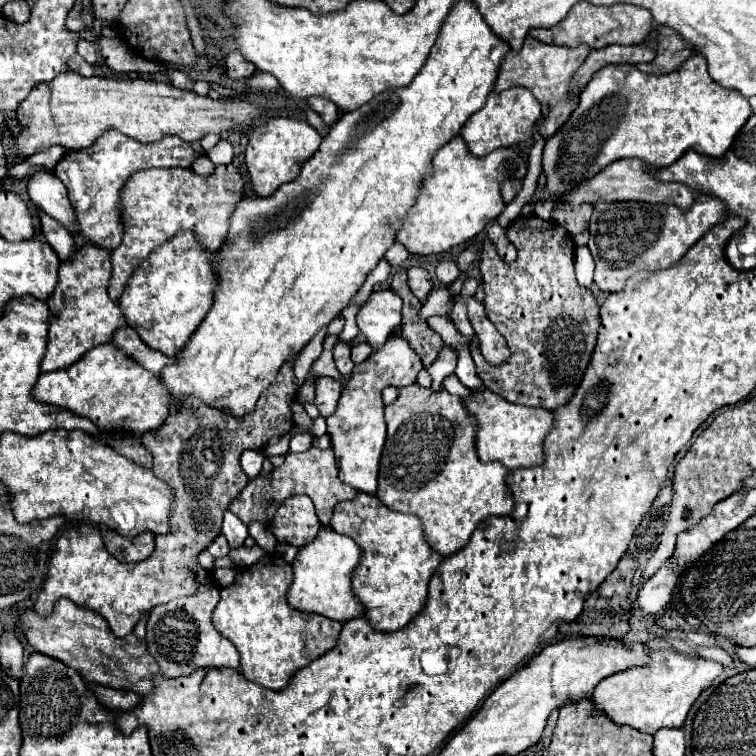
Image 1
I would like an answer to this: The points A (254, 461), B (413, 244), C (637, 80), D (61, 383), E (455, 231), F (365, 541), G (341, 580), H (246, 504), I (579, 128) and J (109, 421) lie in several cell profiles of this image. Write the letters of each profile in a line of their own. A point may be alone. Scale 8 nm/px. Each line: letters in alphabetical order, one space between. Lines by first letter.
A
B E
C I
D J
F
G
H

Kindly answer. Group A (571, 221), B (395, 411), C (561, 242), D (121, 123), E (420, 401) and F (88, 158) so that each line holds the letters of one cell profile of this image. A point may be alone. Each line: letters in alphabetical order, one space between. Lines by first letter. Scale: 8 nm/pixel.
A
B E
C
D
F

